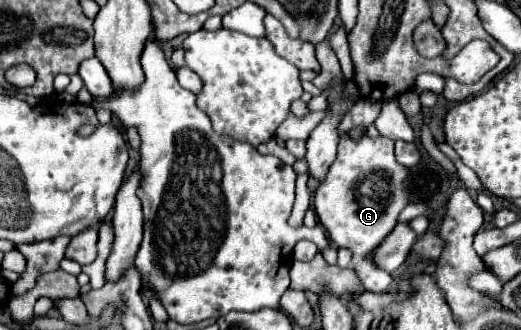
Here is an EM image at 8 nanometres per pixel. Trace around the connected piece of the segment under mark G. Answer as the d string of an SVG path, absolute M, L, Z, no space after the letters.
M344 133L338 143L336 161L330 165L326 179L314 193L314 209L316 209L320 223L326 227L330 241L336 247L348 247L354 253L352 269L358 273L358 279L362 281L364 289L370 293L384 293L388 289L388 285L392 283L392 277L388 273L382 273L382 269L378 269L368 259L368 255L370 255L370 249L374 249L374 245L380 245L384 241L384 237L390 233L390 229L394 229L394 225L398 223L396 219L398 219L400 211L408 203L406 189L402 189L402 181L406 181L406 167L396 163L392 139L388 139L388 137L370 139L366 135L366 137L362 137L362 141L350 141L350 137L346 137L346 133Z

